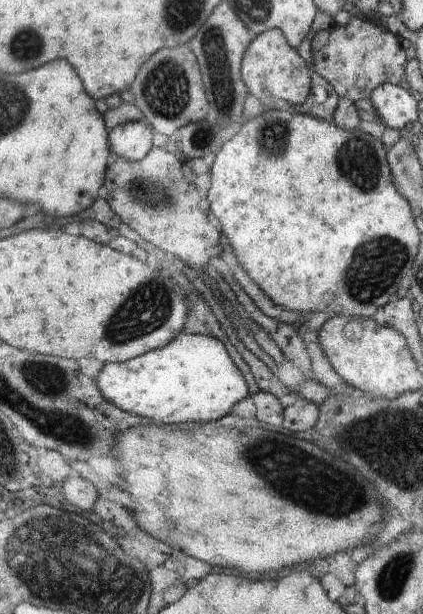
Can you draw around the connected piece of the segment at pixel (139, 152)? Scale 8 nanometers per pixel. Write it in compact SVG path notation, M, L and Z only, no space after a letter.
M146 120L129 122L117 126L110 132L112 154L119 155L131 163L141 161L153 149L153 127L147 127Z

